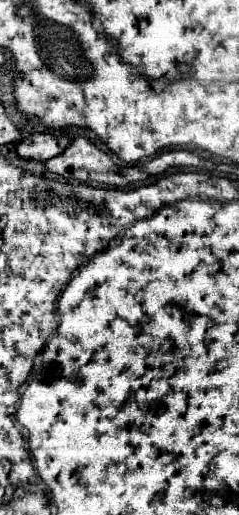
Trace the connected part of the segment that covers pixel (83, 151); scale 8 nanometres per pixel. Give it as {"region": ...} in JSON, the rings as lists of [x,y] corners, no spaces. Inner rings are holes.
{"region":[[[86,137],[74,139],[74,141],[70,143],[70,147],[68,147],[62,155],[58,155],[58,157],[46,161],[46,167],[48,167],[52,173],[62,175],[62,177],[66,177],[66,179],[76,179],[76,181],[80,181],[80,183],[86,183],[86,181],[90,179],[90,181],[104,183],[104,185],[108,185],[108,187],[126,187],[126,185],[130,185],[130,183],[134,183],[134,181],[142,181],[142,179],[148,177],[146,169],[142,169],[142,167],[120,167],[120,165],[116,165],[104,151],[100,151],[100,149],[98,149],[94,143],[90,143]]]}

